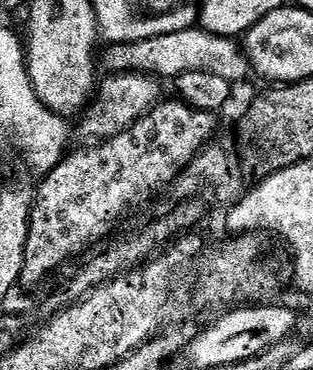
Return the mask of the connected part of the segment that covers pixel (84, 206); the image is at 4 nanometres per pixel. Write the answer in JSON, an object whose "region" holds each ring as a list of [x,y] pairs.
{"region":[[[162,99],[144,113],[127,131],[109,137],[105,141],[86,144],[86,149],[66,152],[59,164],[44,174],[45,177],[35,189],[33,214],[29,216],[29,234],[25,266],[21,272],[20,284],[37,285],[45,281],[56,269],[61,269],[72,257],[77,257],[88,245],[105,237],[136,205],[156,195],[160,189],[174,184],[188,169],[194,157],[210,144],[217,129],[218,114],[199,111],[180,99]]]}

